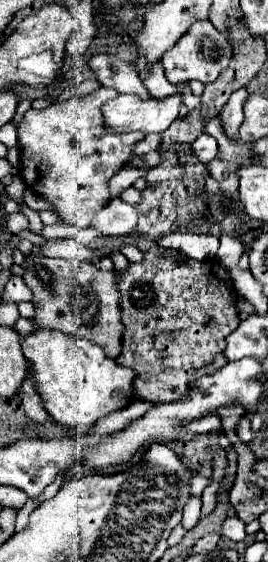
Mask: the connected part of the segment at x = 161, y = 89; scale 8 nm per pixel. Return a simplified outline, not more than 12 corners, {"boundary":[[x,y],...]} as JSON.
{"boundary":[[160,65],[148,71],[144,85],[152,97],[190,91],[188,85],[172,85]]}

